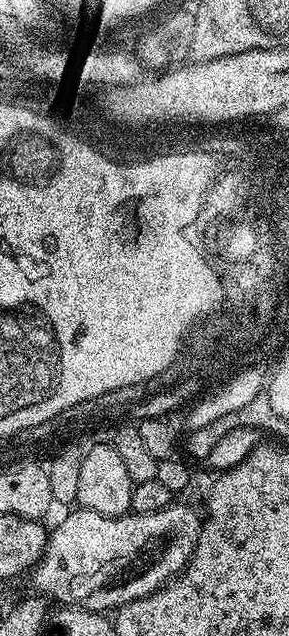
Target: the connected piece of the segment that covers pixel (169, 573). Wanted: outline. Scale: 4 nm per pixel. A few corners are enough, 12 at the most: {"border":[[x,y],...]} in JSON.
{"border":[[180,502],[146,516],[80,506],[31,570],[58,605],[102,614],[150,596],[193,557]]}

